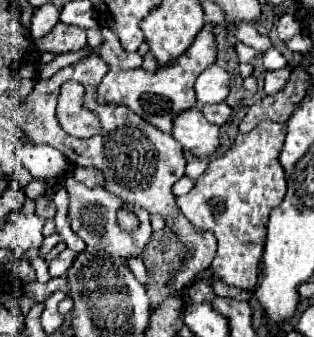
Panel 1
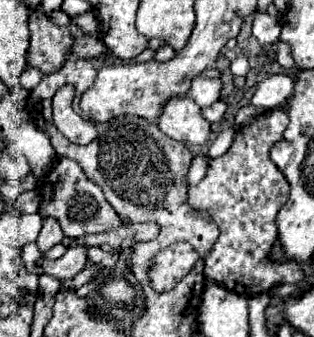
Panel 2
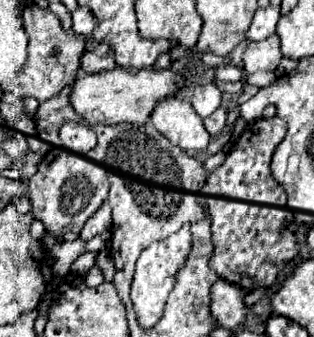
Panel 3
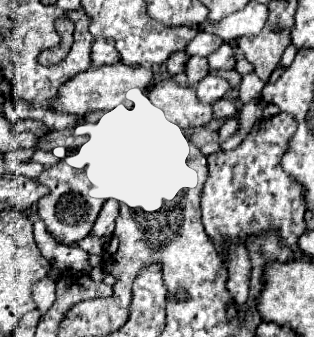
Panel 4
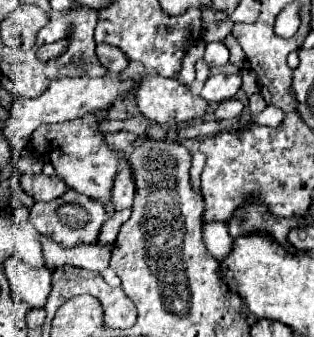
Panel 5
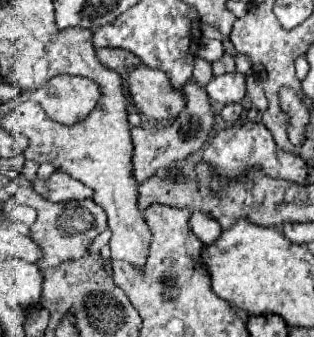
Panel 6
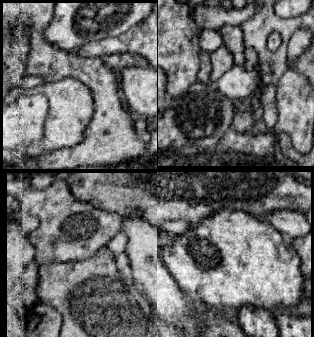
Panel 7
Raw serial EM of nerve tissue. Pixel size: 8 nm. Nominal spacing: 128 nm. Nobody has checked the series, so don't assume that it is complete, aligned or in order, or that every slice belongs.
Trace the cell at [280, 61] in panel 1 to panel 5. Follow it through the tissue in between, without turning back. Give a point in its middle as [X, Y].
[249, 9]

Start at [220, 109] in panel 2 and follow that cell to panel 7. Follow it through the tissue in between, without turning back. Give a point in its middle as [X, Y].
[244, 122]

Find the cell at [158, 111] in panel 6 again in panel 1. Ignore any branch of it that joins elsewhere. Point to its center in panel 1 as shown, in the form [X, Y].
[190, 129]

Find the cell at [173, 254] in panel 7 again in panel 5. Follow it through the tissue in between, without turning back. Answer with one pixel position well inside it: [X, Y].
[279, 284]

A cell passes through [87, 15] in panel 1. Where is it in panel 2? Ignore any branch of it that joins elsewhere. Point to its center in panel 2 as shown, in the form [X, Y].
[74, 6]

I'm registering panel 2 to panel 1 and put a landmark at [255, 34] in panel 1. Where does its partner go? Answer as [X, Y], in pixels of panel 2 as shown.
[252, 36]

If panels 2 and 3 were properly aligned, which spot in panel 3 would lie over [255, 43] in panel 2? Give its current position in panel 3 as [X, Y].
[257, 46]

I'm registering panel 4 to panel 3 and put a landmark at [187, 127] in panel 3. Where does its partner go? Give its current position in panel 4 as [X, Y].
[189, 117]

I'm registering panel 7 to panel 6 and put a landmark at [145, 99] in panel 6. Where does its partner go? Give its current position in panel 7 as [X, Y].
[148, 101]

